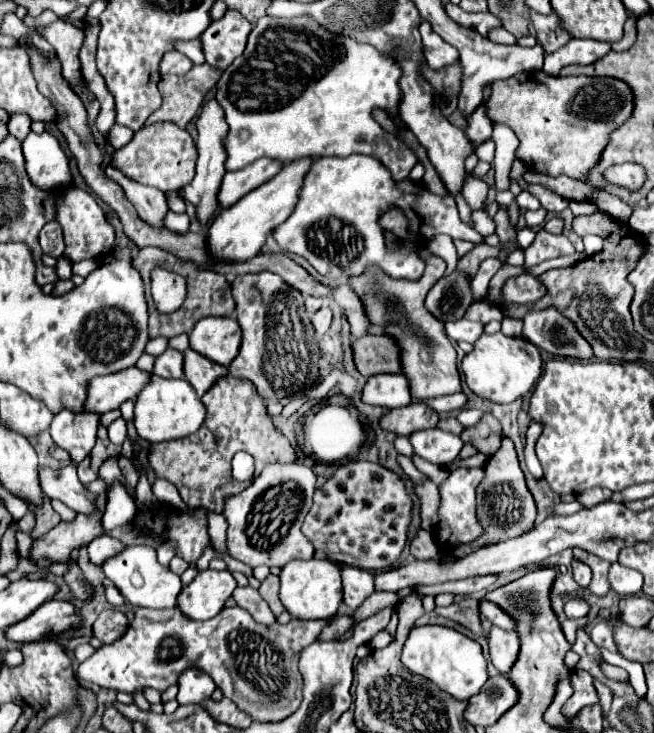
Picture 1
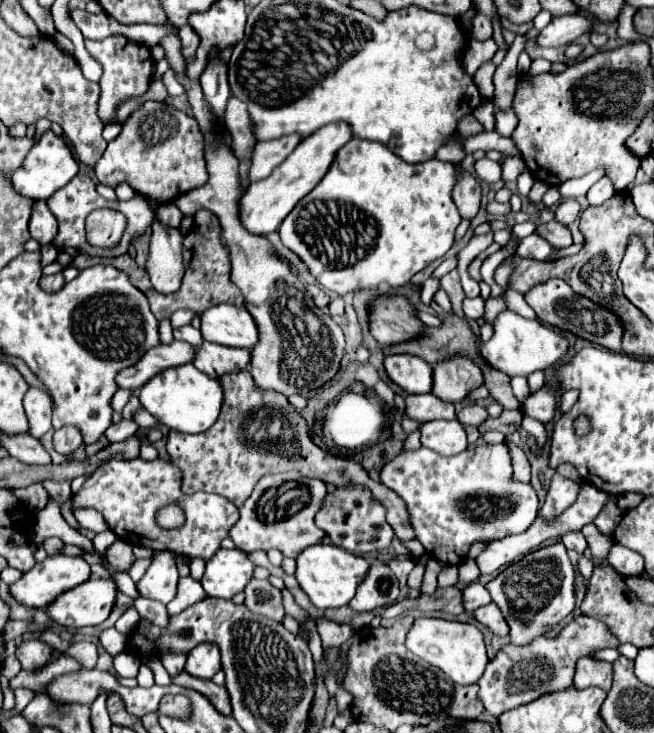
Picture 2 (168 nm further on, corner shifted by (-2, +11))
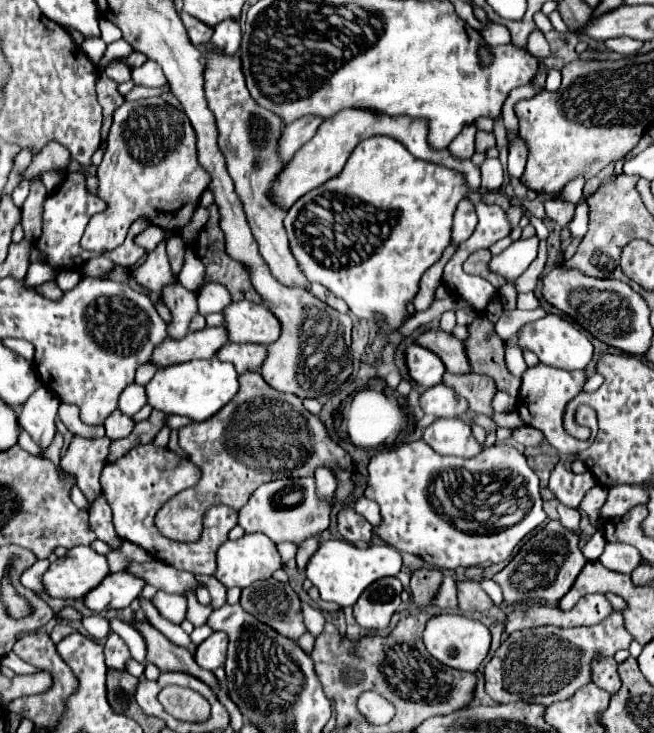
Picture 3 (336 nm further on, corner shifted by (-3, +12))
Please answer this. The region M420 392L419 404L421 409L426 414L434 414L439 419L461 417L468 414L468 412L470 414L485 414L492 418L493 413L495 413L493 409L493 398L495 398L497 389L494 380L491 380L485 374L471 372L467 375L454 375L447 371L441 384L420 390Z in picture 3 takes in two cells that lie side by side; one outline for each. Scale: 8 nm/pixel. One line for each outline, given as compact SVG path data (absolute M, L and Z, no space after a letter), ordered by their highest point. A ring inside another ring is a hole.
M447 371L442 383L453 388L459 396L464 397L469 404L470 414L478 413L493 417L493 413L495 413L493 398L497 393L494 380L485 374L475 374L475 372L467 375L454 375Z
M444 383L420 390L419 404L426 414L434 414L439 419L461 417L469 412L469 404L453 388Z

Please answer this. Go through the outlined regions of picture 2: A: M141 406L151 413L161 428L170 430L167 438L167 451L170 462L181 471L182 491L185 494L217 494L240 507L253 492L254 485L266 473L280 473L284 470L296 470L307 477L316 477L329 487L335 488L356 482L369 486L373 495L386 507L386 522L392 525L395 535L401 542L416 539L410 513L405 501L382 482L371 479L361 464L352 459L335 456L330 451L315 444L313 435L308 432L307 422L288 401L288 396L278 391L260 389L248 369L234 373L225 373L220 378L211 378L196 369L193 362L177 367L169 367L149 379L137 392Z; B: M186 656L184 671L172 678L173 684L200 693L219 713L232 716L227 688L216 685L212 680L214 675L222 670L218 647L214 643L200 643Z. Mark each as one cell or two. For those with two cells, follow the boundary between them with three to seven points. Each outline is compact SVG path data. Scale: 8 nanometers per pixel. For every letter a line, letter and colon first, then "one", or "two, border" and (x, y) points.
A: two, border (218, 378), (222, 401), (214, 422), (202, 432), (170, 430)
B: two, border (184, 669), (188, 674), (198, 679), (211, 680)

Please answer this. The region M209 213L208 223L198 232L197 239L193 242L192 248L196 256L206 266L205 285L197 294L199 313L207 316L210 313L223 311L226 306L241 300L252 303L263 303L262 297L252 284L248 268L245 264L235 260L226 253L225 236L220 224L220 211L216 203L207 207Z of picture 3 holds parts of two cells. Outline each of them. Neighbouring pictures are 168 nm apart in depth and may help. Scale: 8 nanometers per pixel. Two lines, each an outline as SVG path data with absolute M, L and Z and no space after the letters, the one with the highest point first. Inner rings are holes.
M213 203L207 209L209 213L208 223L198 232L199 235L192 244L196 256L206 266L205 283L217 282L217 284L222 284L230 292L232 303L241 300L247 300L252 303L263 303L262 297L260 297L260 294L258 294L252 284L248 268L245 268L245 264L235 260L226 253L225 236L221 229L218 206L216 203Z
M207 282L197 294L197 301L201 316L207 316L210 313L223 311L232 303L232 297L222 284Z

